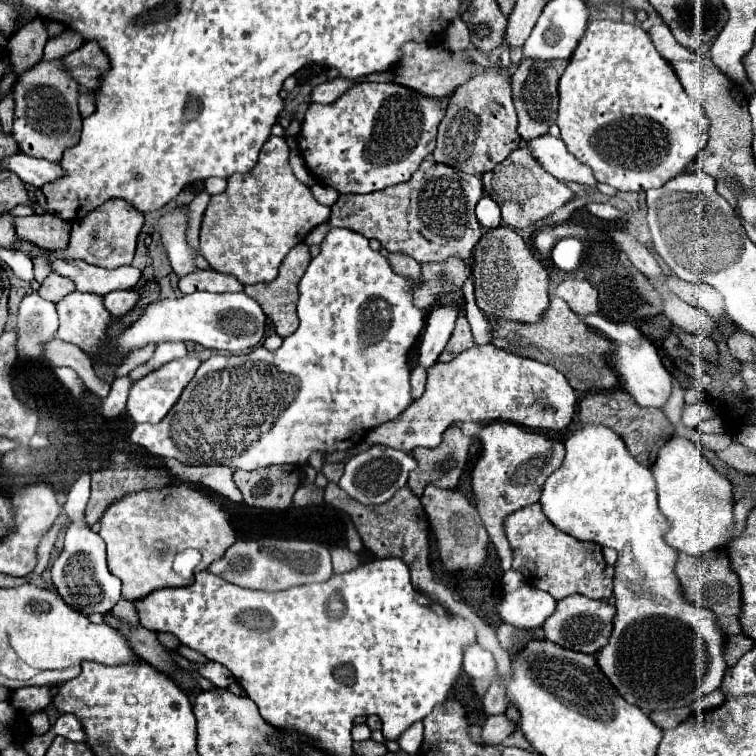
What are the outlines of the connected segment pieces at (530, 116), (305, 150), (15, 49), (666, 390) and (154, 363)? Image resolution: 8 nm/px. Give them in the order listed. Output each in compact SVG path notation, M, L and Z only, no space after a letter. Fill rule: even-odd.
M522 60L512 74L512 98L518 114L518 134L524 140L542 136L558 116L558 80L568 60Z
M364 82L350 88L332 104L312 104L306 110L302 132L296 136L296 140L308 170L320 184L332 186L340 194L370 194L410 180L410 176L418 170L420 162L428 154L432 154L436 146L436 128L442 122L446 106L448 98L430 100L394 82Z
M34 14L30 22L26 22L18 30L18 34L10 38L8 54L12 60L12 68L16 70L18 76L42 60L46 40L48 40L48 20L38 14Z
M644 342L642 346L634 348L628 344L614 344L614 352L610 356L610 364L618 372L622 380L622 388L634 396L634 400L640 406L652 406L652 408L664 408L670 394L672 394L672 376L664 368L662 358L652 342Z
M160 342L160 344L156 346L154 356L152 356L146 364L134 368L134 370L130 372L130 376L132 376L134 380L144 378L148 372L152 372L152 370L156 370L156 368L160 368L160 366L176 360L176 358L184 358L184 356L186 356L186 346L184 346L184 342Z

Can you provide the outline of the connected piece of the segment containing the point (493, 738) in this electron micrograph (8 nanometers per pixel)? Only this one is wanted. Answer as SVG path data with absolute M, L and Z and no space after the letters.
M498 714L498 716L490 716L484 724L484 730L482 730L482 738L484 738L484 744L500 744L506 736L510 736L512 732L516 730L516 722L512 722L506 714Z

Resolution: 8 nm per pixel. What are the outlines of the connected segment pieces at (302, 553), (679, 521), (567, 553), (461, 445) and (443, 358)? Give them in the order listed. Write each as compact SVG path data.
M259 538L237 540L234 546L208 568L212 574L230 584L266 592L278 592L300 584L324 582L332 576L332 562L327 546L312 540L298 538Z
M686 438L684 444L666 444L658 452L652 474L656 478L658 506L670 520L670 530L666 534L666 542L670 546L674 546L678 552L700 556L728 542L734 526L732 484L714 470L692 440Z
M540 504L526 506L510 514L504 522L506 536L514 550L514 564L518 572L524 574L526 582L534 588L548 592L554 600L560 600L570 594L584 594L596 600L608 600L612 596L612 576L614 566L608 566L602 548L592 542L576 540L560 532L542 512Z
M450 426L444 432L440 446L412 450L412 456L418 462L418 468L412 470L408 478L412 494L420 498L428 484L438 488L456 488L468 458L468 448L470 438L464 436L460 428Z
M460 314L458 320L456 320L454 332L452 332L444 352L440 354L440 362L450 362L454 356L458 356L460 352L464 352L464 350L468 350L472 346L474 346L474 336L470 332L470 324L468 324L466 316Z

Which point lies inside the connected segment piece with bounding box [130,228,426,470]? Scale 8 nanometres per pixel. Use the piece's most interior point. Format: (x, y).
(345, 370)

